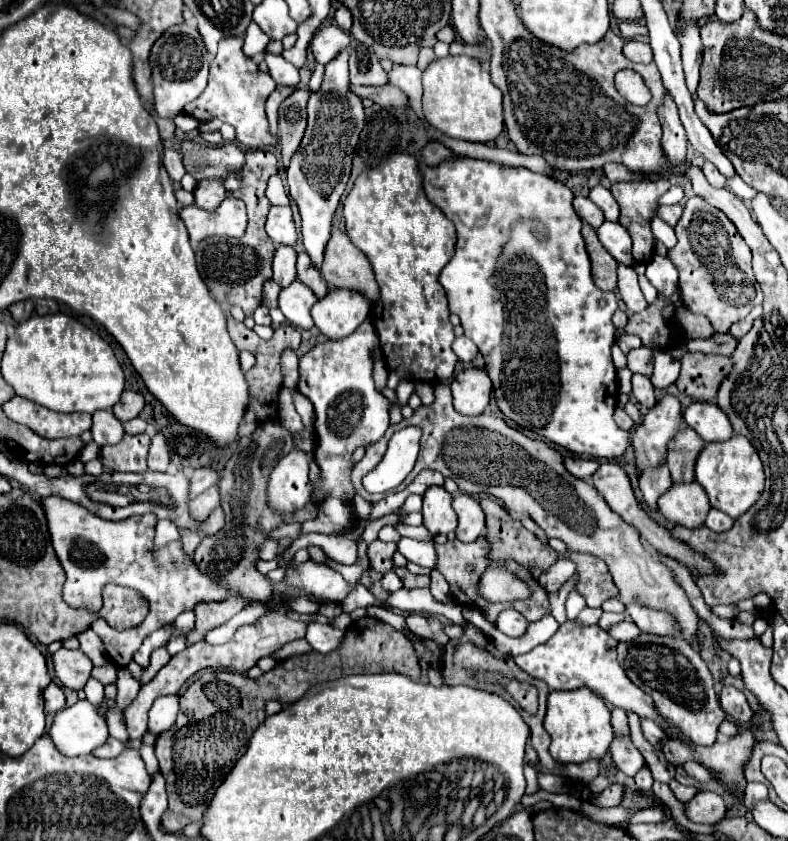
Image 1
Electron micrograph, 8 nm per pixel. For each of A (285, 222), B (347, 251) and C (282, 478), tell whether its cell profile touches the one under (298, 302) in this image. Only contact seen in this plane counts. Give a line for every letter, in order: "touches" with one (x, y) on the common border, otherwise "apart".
A: apart
B: apart
C: apart

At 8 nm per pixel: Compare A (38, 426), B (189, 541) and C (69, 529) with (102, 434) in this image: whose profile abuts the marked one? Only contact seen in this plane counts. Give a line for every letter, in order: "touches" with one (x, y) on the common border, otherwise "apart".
A: touches (91, 421)
B: apart
C: apart

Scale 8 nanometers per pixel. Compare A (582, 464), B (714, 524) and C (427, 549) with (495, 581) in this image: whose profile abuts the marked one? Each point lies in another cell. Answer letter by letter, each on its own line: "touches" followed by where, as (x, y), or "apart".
A: apart
B: apart
C: apart

